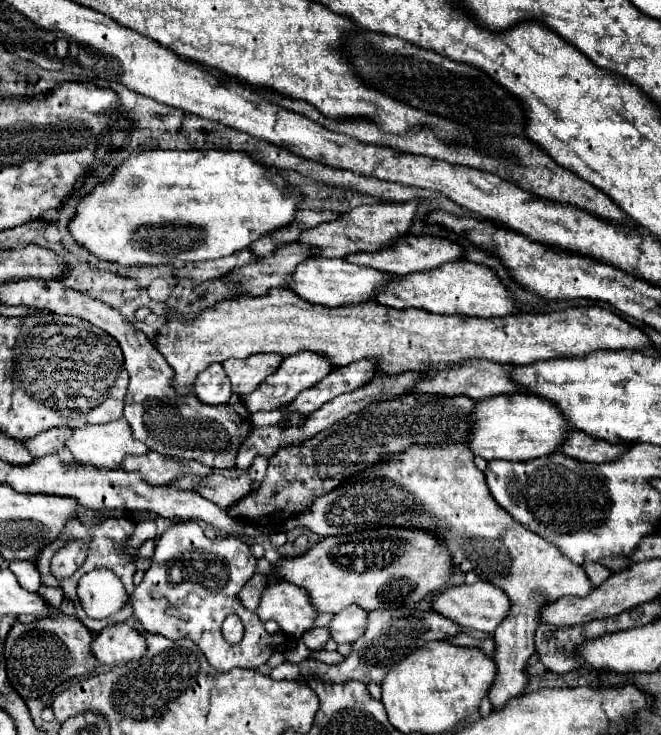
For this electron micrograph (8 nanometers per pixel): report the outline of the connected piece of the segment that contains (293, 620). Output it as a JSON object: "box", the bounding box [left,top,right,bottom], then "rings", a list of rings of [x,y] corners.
{"box":[257,582,319,638],"rings":[[[285,582],[265,588],[257,614],[263,622],[273,618],[285,634],[297,638],[305,630],[315,628],[315,620],[319,616],[317,608],[309,604],[309,596],[305,596],[305,592],[295,584]]]}

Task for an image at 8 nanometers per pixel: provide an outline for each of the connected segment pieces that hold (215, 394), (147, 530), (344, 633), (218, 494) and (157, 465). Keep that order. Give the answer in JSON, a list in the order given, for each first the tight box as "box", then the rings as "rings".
[{"box":[195,364,231,404],"rings":[[[211,364],[197,374],[195,396],[205,404],[225,404],[231,398],[231,384],[221,364]]]},{"box":[129,520,155,554],"rings":[[[141,520],[135,526],[135,534],[129,540],[129,552],[137,554],[139,546],[147,540],[147,538],[155,538],[155,522],[153,520]]]},{"box":[329,604,367,644],"rings":[[[351,604],[349,608],[345,608],[343,612],[335,614],[333,622],[329,624],[331,636],[337,644],[343,642],[353,642],[361,636],[361,632],[365,632],[365,624],[367,624],[367,614],[361,606]]]},{"box":[197,472,251,508],"rings":[[[213,472],[207,478],[203,478],[201,486],[197,492],[217,504],[219,508],[229,508],[237,500],[249,494],[251,488],[251,478],[247,472],[241,472],[237,476],[233,474],[223,474],[223,472]]]},{"box":[123,452,207,486],"rings":[[[149,452],[145,456],[127,456],[123,462],[123,470],[137,472],[137,474],[141,474],[143,480],[147,480],[149,484],[155,484],[155,486],[167,484],[167,482],[171,482],[173,476],[179,476],[185,472],[207,476],[207,466],[201,462],[177,460],[177,458],[157,454],[157,452]]]}]

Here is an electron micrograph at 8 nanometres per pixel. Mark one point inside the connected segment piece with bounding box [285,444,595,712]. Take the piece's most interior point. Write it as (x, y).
(441, 489)

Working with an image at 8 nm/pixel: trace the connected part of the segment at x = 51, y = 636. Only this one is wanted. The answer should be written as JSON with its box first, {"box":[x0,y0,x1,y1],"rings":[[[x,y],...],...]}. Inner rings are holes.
{"box":[5,614,95,700],"rings":[[[57,614],[29,624],[15,622],[5,642],[7,678],[19,696],[23,696],[23,700],[37,700],[43,694],[53,692],[53,688],[59,684],[77,676],[91,674],[95,670],[91,644],[93,634],[75,616]]]}

